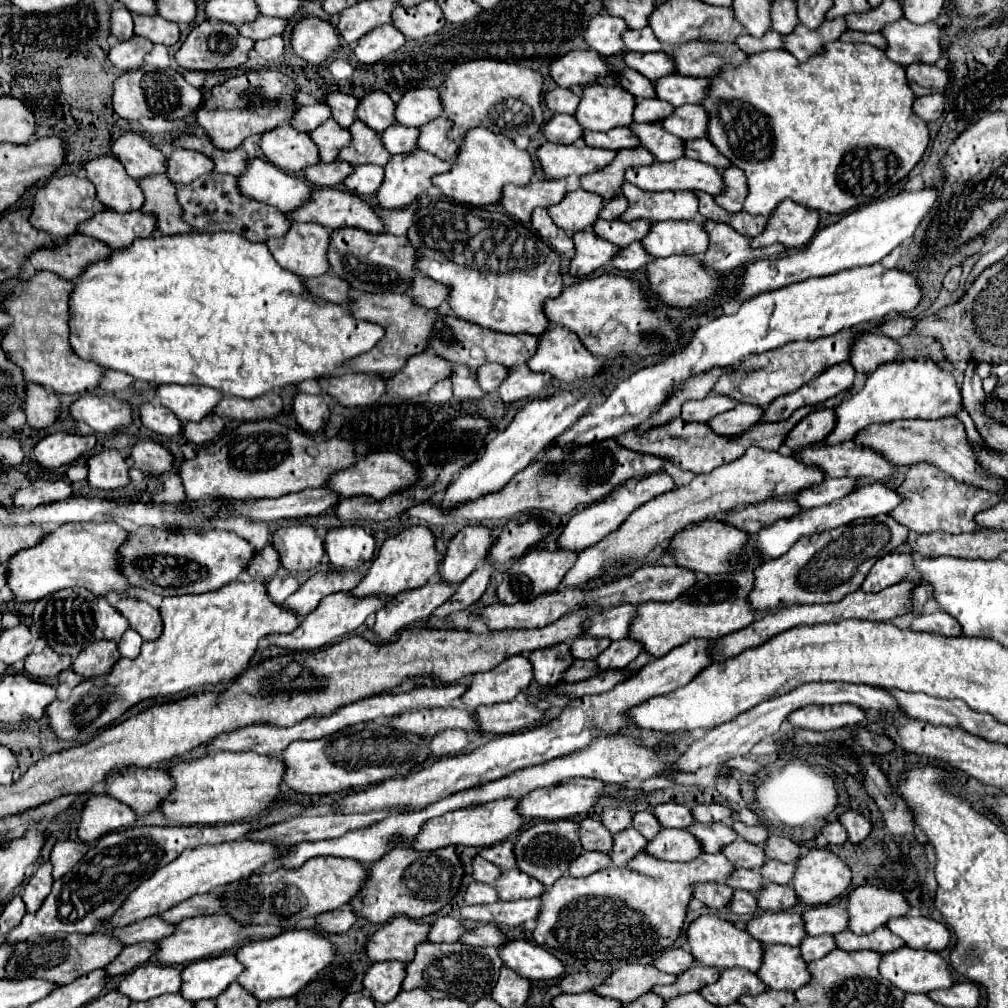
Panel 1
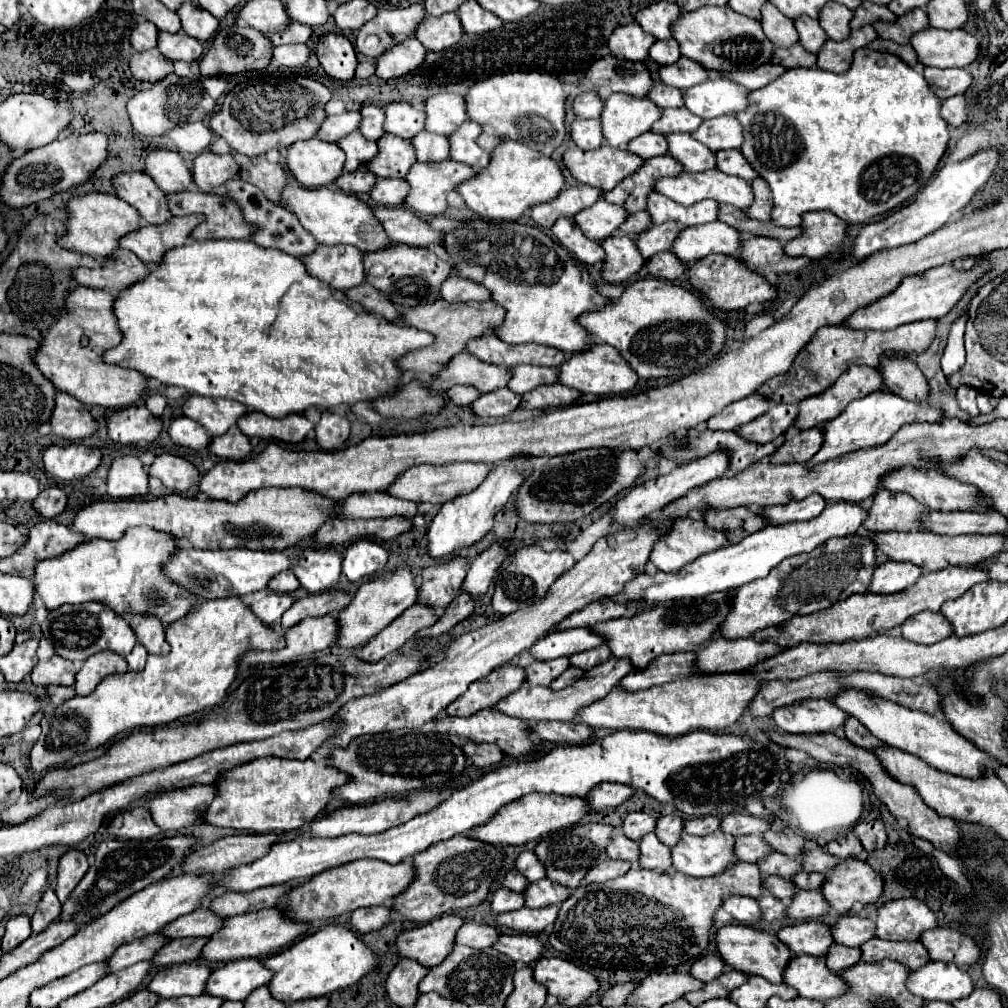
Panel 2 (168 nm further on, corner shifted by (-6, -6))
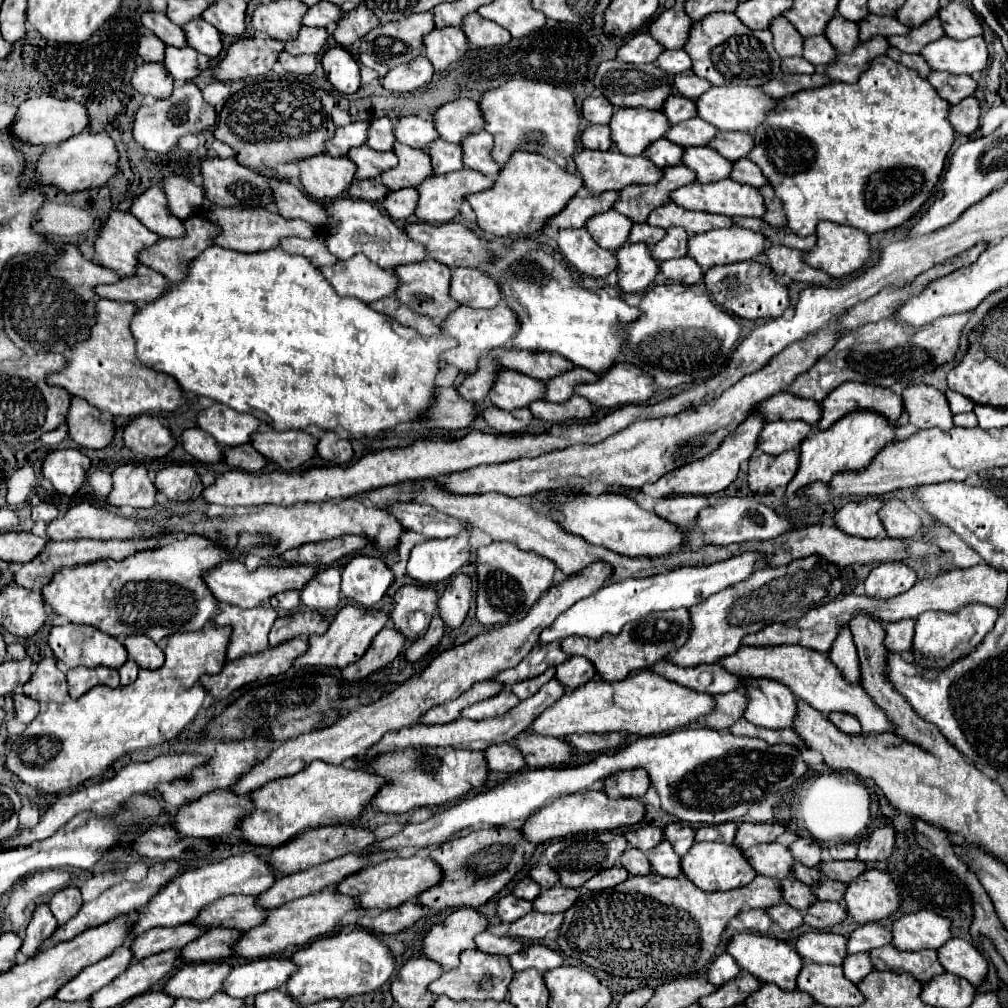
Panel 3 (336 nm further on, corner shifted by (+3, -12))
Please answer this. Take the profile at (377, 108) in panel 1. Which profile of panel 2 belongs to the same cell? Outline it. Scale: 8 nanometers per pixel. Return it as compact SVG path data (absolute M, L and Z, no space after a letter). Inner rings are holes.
M391 102L385 106L385 132L399 138L413 138L425 128L425 114L407 102Z

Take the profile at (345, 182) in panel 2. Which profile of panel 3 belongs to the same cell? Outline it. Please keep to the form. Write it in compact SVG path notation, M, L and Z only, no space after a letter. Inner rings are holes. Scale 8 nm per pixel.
M378 178L374 180L354 180L352 186L348 188L348 196L358 198L358 200L366 200L366 202L382 202L386 196L390 194L390 188L384 186L382 182L378 182Z

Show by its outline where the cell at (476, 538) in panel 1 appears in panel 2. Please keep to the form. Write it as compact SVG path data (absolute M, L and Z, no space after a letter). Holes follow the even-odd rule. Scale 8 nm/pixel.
M453 556L447 562L423 568L419 600L431 604L433 608L445 608L449 602L461 594L461 582L465 580L469 562L463 556Z

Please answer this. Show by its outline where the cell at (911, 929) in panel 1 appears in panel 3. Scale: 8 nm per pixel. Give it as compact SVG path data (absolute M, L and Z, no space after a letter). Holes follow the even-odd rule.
M952 938L938 950L938 954L942 966L948 972L966 978L974 986L980 986L984 982L988 974L988 960L974 944L962 938Z

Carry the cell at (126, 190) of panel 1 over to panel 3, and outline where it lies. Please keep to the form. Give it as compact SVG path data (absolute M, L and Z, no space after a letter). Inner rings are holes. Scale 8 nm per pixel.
M150 188L132 202L130 212L142 220L152 232L162 238L180 238L184 236L184 224L180 218L172 216L168 200L162 188Z

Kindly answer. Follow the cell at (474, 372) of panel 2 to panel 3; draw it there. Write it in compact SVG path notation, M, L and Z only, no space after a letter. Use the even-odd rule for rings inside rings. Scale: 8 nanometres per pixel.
M504 370L498 374L496 384L490 392L494 406L504 410L528 408L536 400L544 400L544 382L520 374L516 370Z

